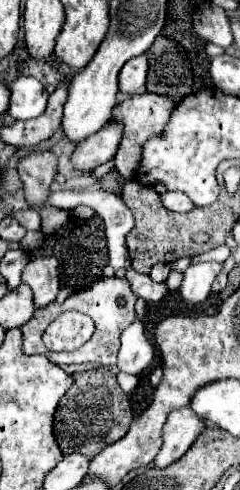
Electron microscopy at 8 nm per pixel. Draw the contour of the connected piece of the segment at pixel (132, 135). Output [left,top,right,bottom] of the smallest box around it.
[114,92,176,178]

